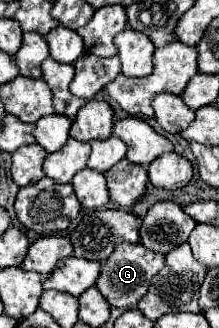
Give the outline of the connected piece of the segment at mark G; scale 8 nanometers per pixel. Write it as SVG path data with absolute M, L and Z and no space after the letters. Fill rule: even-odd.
M123 241L115 247L115 251L109 255L105 265L101 267L101 275L97 279L97 289L105 295L105 299L113 307L133 309L137 305L137 301L147 293L153 275L157 275L163 265L165 265L165 255L153 253L153 251L145 249L141 243Z

